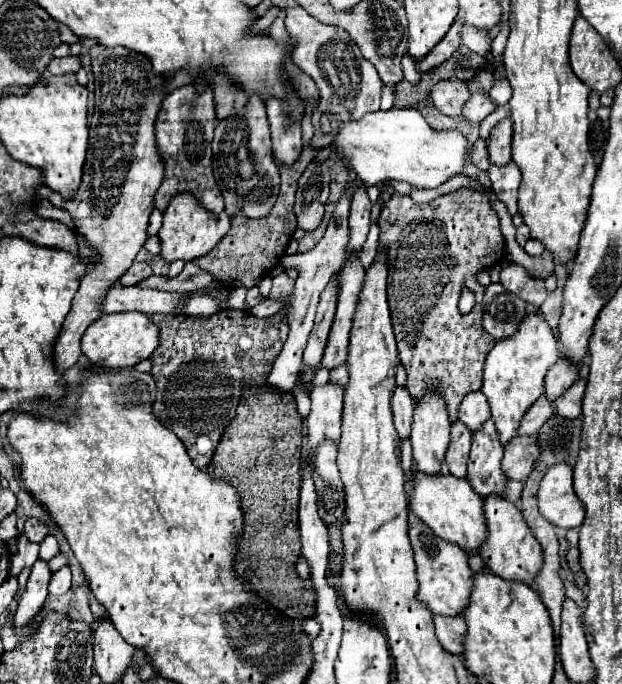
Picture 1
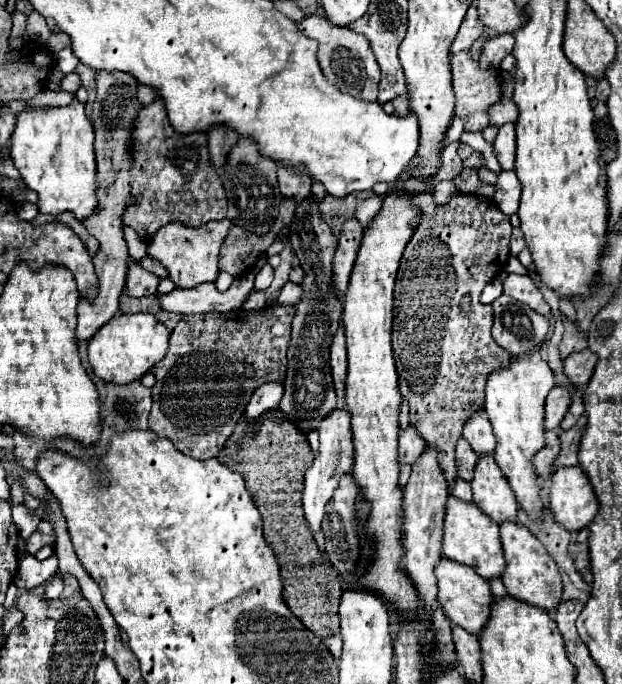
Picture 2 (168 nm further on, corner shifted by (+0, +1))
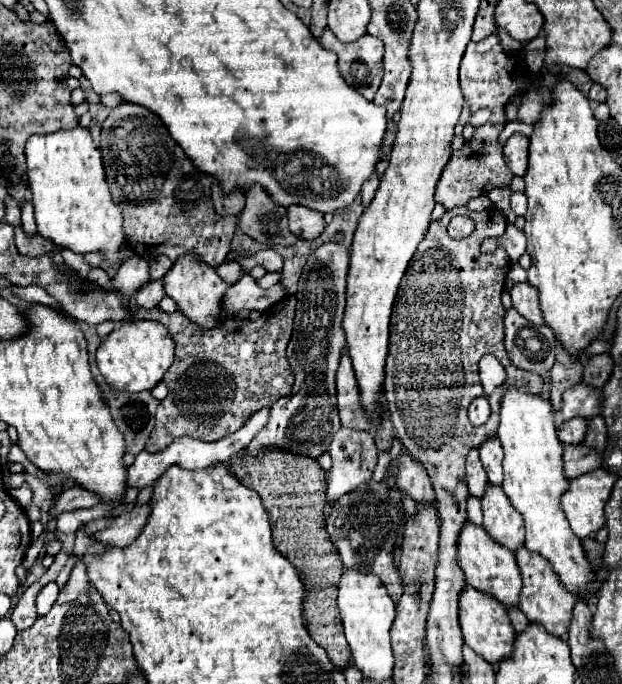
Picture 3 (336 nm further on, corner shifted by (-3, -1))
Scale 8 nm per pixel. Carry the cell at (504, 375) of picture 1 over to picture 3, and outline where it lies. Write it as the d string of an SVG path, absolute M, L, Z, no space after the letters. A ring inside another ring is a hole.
M509 389L501 401L499 441L505 449L503 491L511 505L523 515L527 539L525 547L549 559L559 583L567 591L587 599L593 585L595 571L585 555L581 539L571 531L569 521L561 509L561 495L569 489L569 479L563 471L563 445L557 439L553 405L545 397L529 395L525 389Z

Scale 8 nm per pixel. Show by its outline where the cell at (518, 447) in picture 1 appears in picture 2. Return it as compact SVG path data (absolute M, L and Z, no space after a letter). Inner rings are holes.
M548 431L548 433L546 433L546 445L534 455L534 461L532 461L532 465L534 465L534 469L536 469L536 475L538 475L540 479L548 479L548 477L552 475L550 465L552 465L554 457L558 455L558 451L560 451L558 433L556 433L556 431Z

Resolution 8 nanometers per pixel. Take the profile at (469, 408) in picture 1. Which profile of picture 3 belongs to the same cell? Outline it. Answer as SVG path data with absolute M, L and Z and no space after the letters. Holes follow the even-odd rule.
M489 439L487 443L481 445L479 449L481 453L481 463L489 475L489 481L491 485L497 485L501 487L503 485L503 467L501 467L501 461L503 461L503 447L499 443L499 439Z

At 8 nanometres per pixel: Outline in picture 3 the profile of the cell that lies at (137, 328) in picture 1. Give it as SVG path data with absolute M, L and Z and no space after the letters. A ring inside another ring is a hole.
M125 321L103 339L101 347L97 349L97 365L113 389L137 393L153 389L163 379L165 371L173 363L173 353L175 343L167 327L157 321Z

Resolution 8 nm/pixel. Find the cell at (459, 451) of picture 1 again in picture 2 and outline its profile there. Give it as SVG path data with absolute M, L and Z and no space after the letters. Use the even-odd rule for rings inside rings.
M460 439L456 445L456 467L458 467L458 477L462 477L464 481L470 481L474 475L474 467L476 467L478 455L474 453L474 449L470 449L470 443L466 439Z

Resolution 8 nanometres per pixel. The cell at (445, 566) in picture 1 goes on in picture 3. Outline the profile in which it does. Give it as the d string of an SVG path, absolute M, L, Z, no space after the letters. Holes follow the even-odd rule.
M467 587L459 599L459 623L463 629L465 645L469 645L475 653L479 653L491 665L499 665L499 661L511 657L515 629L509 621L507 611L501 607L501 603L497 599L489 599L489 595L485 595L473 587Z

